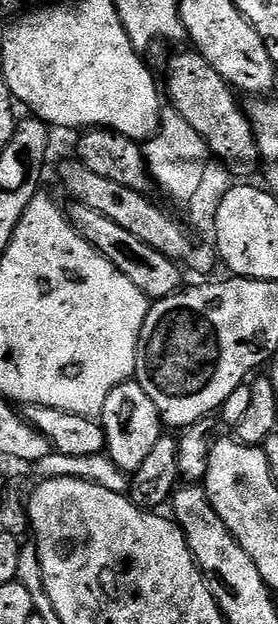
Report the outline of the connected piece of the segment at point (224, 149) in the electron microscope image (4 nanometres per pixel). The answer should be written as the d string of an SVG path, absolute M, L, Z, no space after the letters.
M188 49L189 51L181 51L169 63L169 68L165 71L165 83L163 79L163 91L171 102L172 110L179 113L179 117L183 117L183 121L187 121L187 125L191 125L191 129L195 129L195 133L199 133L199 137L203 137L203 141L207 145L210 156L214 160L218 159L221 163L229 166L229 171L233 175L253 175L258 174L259 164L261 163L261 154L259 153L259 145L255 133L251 129L251 121L245 116L244 106L237 103L238 96L235 94L234 88L223 77L219 77L219 73L215 73L215 69L211 69L211 61L204 59L196 49Z

